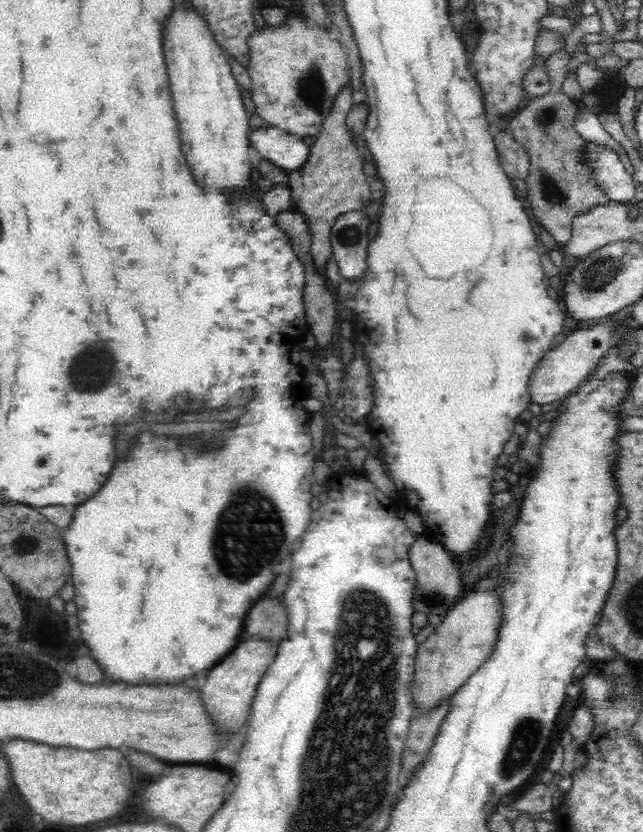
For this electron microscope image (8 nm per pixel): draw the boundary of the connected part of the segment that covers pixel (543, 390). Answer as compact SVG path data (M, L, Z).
M598 322L589 329L574 330L574 334L566 337L559 345L554 345L548 354L541 358L541 361L533 368L529 378L528 390L531 402L534 404L550 404L564 398L576 390L599 365L599 362L607 354L611 346L617 341L618 330L626 326L624 322Z

